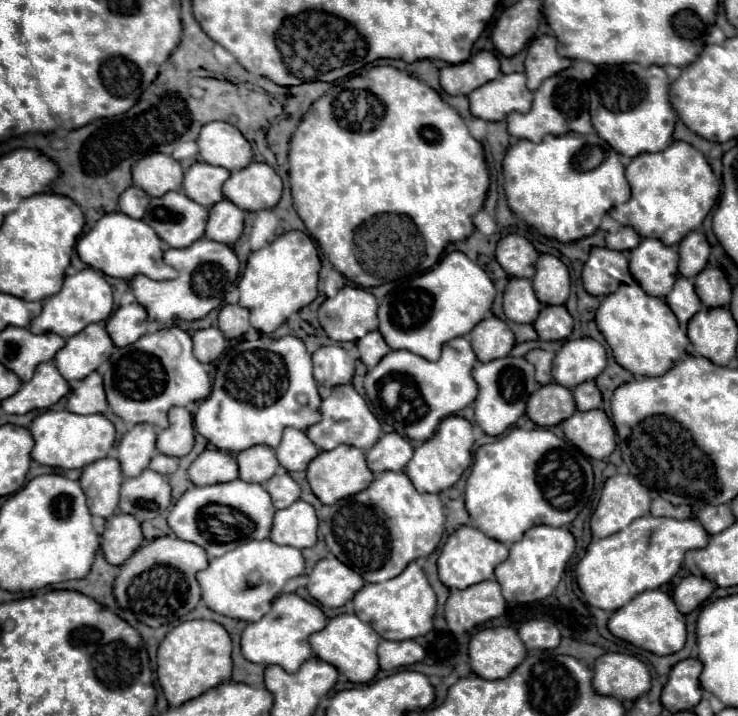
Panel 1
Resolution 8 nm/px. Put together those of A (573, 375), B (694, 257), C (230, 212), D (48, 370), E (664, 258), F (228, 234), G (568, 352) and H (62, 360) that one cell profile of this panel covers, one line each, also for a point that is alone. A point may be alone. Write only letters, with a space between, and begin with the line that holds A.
A G
B
C F
D
E
H

